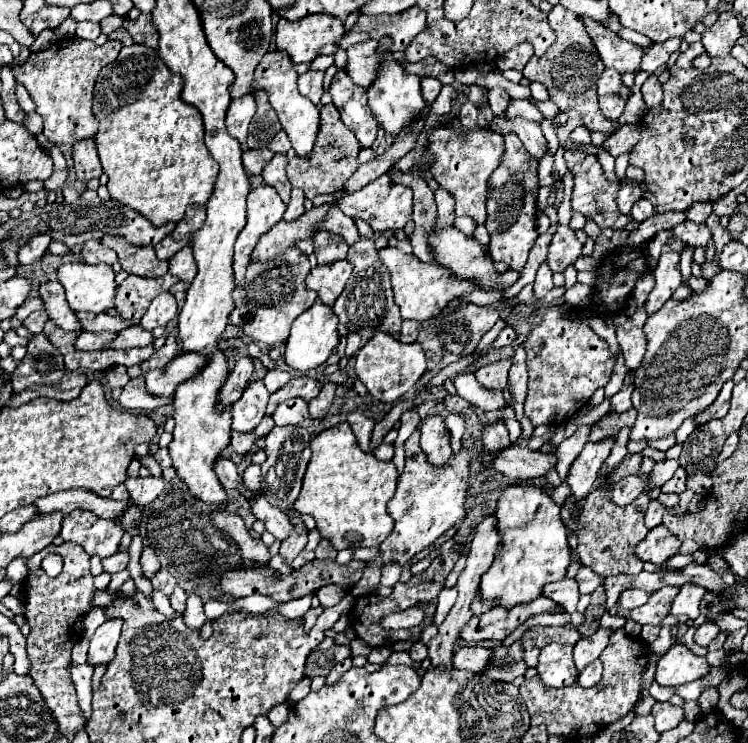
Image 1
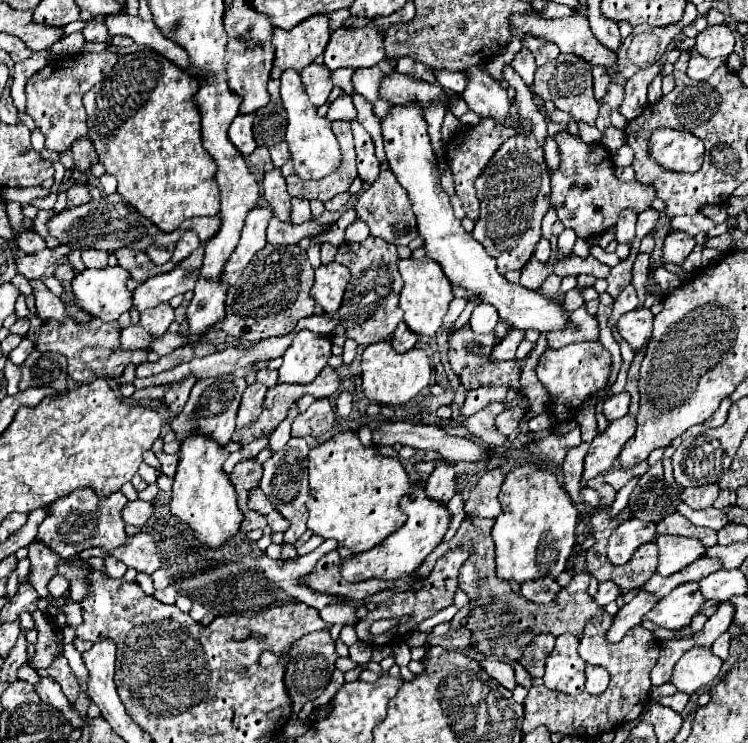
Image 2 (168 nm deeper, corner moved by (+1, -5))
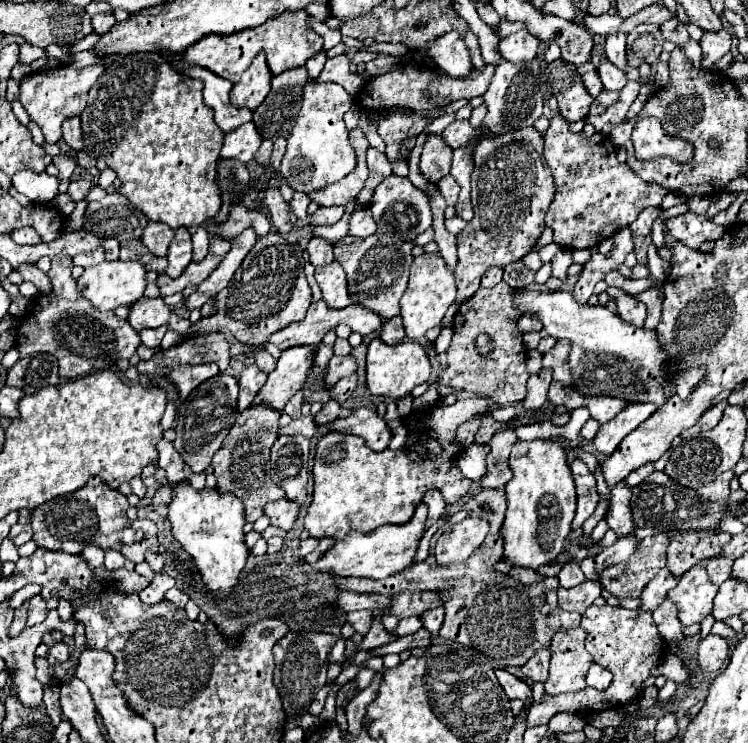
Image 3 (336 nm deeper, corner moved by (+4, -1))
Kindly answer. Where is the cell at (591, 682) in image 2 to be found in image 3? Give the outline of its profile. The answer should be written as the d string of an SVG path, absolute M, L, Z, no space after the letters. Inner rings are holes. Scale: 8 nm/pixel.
M596 663L590 667L590 671L588 671L588 675L586 675L588 687L594 687L594 689L598 689L598 691L608 689L608 687L610 687L610 681L612 681L612 675L610 675L604 667L600 667L600 665L596 665Z

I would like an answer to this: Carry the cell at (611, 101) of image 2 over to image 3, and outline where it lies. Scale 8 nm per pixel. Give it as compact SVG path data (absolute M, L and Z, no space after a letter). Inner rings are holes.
M602 61L598 67L598 77L600 81L604 83L604 89L610 89L610 91L620 91L624 85L626 85L626 75L624 71L620 71L616 65L612 65L610 61Z

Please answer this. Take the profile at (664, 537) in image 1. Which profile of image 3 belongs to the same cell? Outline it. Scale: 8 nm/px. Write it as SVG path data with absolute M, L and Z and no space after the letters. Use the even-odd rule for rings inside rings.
M692 531L686 535L676 535L672 543L668 545L668 569L682 577L686 571L690 571L694 565L698 565L704 559L714 559L722 553L724 545L732 539L730 533L714 535L708 531Z

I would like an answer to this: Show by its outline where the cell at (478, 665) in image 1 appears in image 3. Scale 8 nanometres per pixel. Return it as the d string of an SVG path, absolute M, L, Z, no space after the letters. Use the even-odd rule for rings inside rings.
M498 669L498 671L496 671L496 677L498 677L502 689L506 691L508 699L522 699L522 701L526 703L526 711L524 711L524 721L526 721L526 713L530 711L530 705L534 703L530 685L526 685L522 679L514 677L512 673L508 673L508 671L504 671L504 669Z

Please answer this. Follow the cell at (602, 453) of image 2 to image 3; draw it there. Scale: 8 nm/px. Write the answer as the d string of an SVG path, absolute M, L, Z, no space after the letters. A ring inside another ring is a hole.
M630 403L612 421L608 421L606 425L600 427L596 439L592 441L594 447L604 455L612 455L614 449L618 447L618 443L628 433L632 433L642 421L646 421L656 409L658 407L654 403Z

